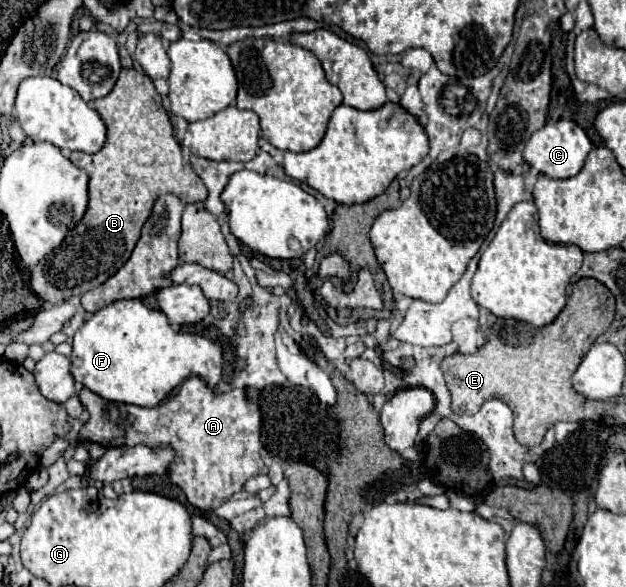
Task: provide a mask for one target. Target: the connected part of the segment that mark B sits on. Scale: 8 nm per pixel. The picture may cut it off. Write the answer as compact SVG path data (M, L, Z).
M123 69L115 87L109 95L93 101L93 107L99 111L107 125L107 141L99 153L87 155L87 153L71 153L71 161L85 169L89 173L89 207L85 217L79 221L79 225L65 237L65 241L43 259L31 275L31 289L49 303L61 303L69 297L79 297L85 291L105 283L115 271L123 267L123 263L129 259L135 243L139 241L141 227L151 215L151 209L155 205L155 199L159 199L165 193L173 193L181 199L183 205L187 203L201 203L207 199L207 189L199 175L193 171L191 163L183 157L181 147L175 139L173 125L169 119L169 113L163 109L161 97L155 91L153 81L137 69Z

